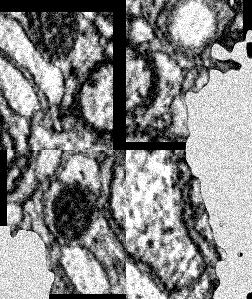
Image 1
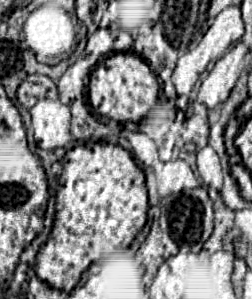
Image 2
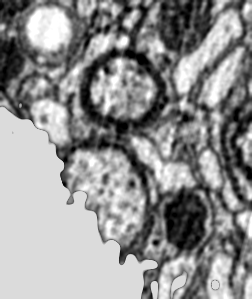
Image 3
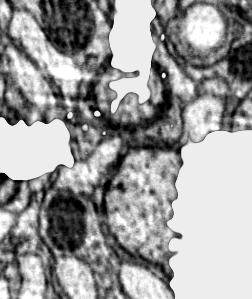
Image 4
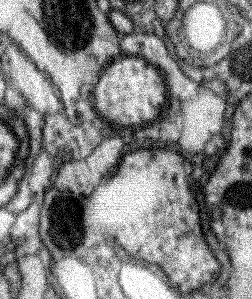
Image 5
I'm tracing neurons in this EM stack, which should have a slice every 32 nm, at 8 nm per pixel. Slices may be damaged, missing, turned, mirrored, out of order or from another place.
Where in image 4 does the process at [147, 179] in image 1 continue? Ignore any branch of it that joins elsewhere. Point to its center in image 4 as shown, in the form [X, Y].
[150, 208]

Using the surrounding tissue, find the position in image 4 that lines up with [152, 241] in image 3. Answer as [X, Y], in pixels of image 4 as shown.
[99, 241]

